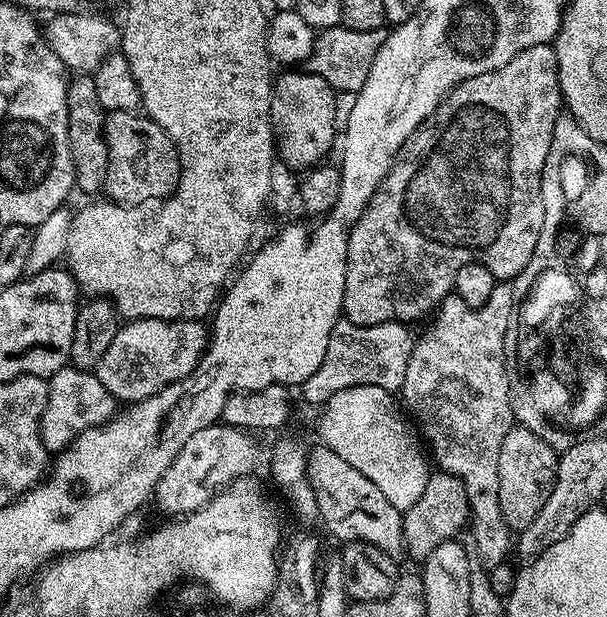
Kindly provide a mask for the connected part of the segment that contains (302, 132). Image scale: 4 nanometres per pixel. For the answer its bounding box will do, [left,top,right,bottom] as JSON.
[269,70,338,170]

